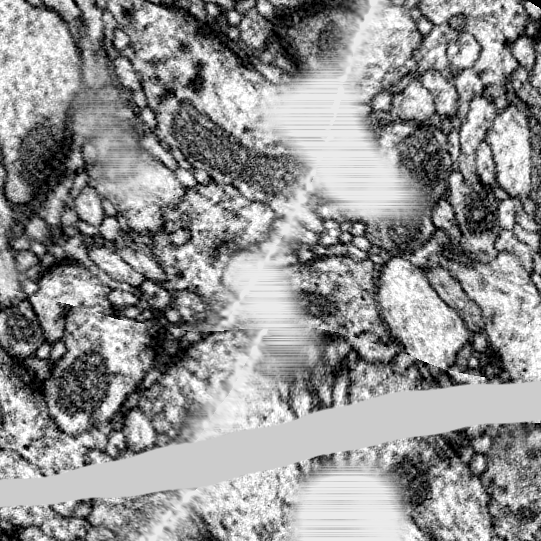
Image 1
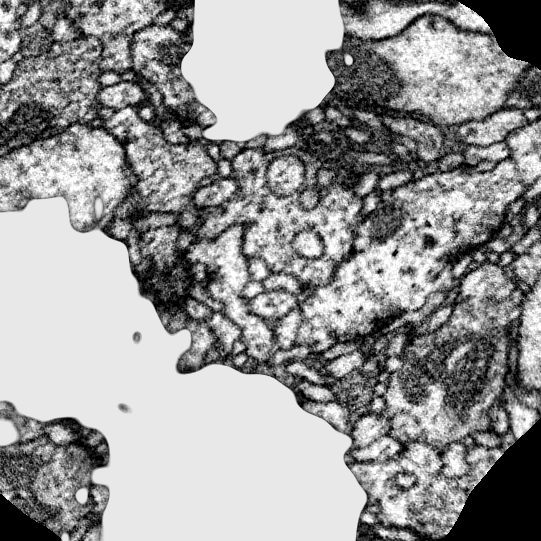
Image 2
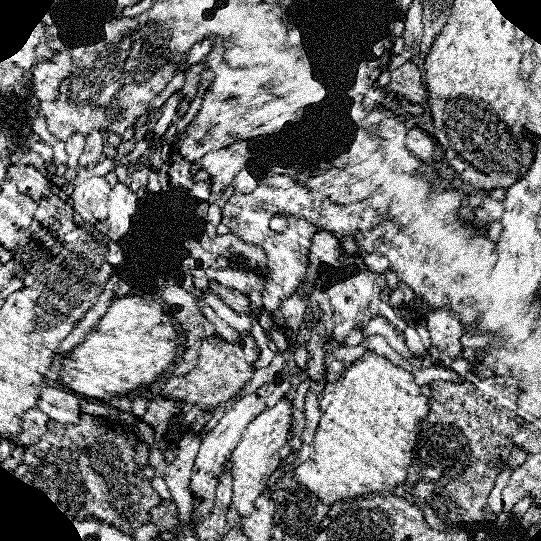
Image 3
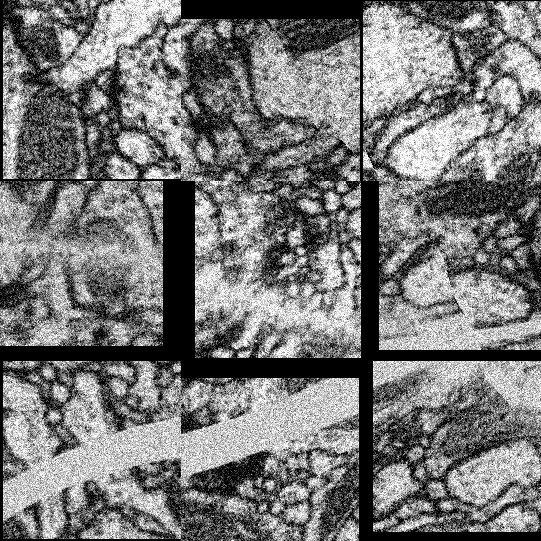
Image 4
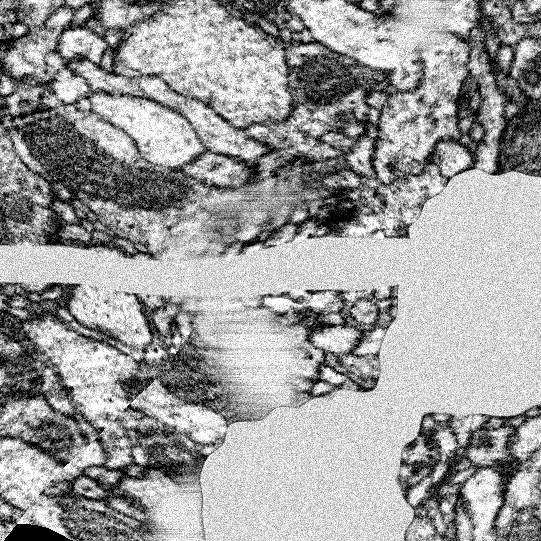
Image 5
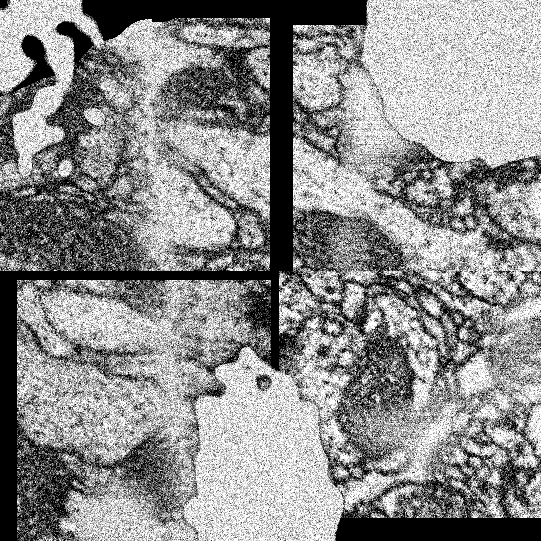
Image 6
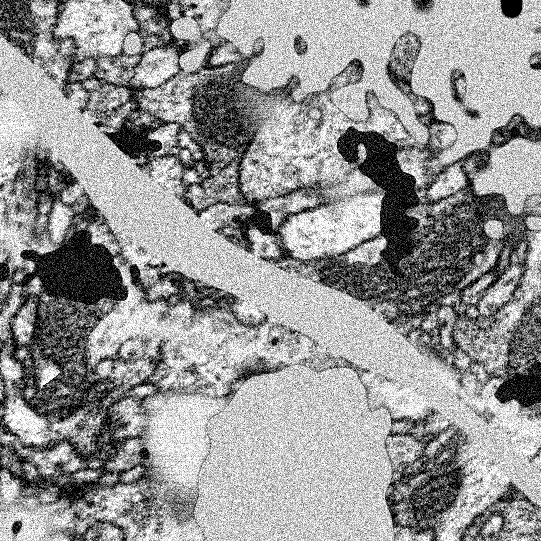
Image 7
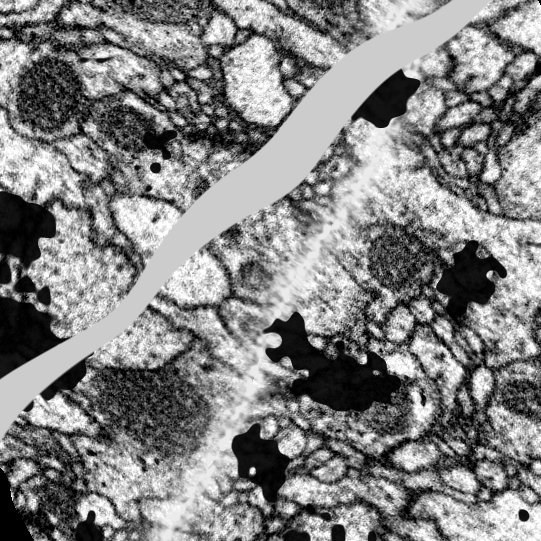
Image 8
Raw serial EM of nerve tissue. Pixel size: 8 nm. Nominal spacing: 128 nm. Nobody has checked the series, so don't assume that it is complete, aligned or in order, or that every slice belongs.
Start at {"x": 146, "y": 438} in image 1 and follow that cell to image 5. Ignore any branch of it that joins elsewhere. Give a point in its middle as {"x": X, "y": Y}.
{"x": 406, "y": 74}

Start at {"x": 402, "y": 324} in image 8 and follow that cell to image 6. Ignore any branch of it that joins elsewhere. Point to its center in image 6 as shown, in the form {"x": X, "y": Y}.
{"x": 354, "y": 297}

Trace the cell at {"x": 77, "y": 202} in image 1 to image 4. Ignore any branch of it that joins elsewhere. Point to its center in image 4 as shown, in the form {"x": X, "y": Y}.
{"x": 70, "y": 199}

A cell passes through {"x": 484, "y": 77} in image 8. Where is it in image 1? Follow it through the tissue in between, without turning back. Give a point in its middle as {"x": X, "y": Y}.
{"x": 509, "y": 138}

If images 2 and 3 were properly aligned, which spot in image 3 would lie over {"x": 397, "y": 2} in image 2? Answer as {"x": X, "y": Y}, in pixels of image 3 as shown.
{"x": 537, "y": 73}

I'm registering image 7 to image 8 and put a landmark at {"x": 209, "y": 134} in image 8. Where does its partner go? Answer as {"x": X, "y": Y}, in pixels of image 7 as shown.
{"x": 397, "y": 321}

